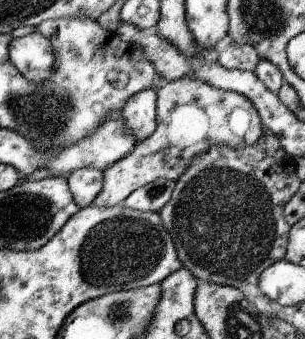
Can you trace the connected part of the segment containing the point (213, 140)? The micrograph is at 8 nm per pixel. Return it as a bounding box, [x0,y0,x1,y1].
[92,75,264,206]

